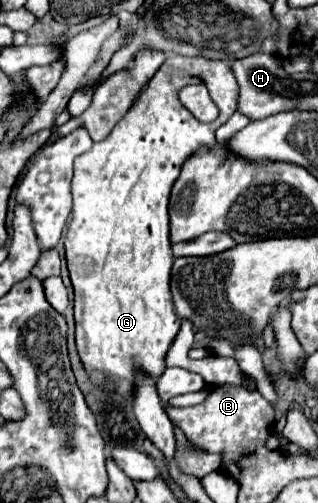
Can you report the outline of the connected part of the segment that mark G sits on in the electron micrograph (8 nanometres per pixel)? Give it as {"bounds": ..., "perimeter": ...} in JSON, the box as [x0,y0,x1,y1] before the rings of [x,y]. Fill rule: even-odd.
{"bounds":[64,55,236,397],"perimeter":[[[168,55],[162,67],[156,71],[156,75],[144,87],[142,97],[138,97],[138,101],[128,109],[128,113],[116,123],[112,133],[104,141],[94,143],[92,149],[88,149],[74,161],[74,207],[64,247],[70,279],[74,285],[78,355],[94,383],[118,383],[116,391],[128,397],[132,393],[134,373],[140,367],[152,377],[160,377],[160,373],[164,373],[166,351],[170,349],[180,329],[180,319],[174,313],[170,295],[170,269],[174,263],[168,221],[170,189],[178,179],[182,163],[202,145],[214,145],[214,131],[222,123],[226,123],[234,111],[236,77],[228,63],[204,57]],[[190,83],[206,85],[210,97],[220,109],[216,121],[202,123],[180,103],[178,93],[184,85]]]}

